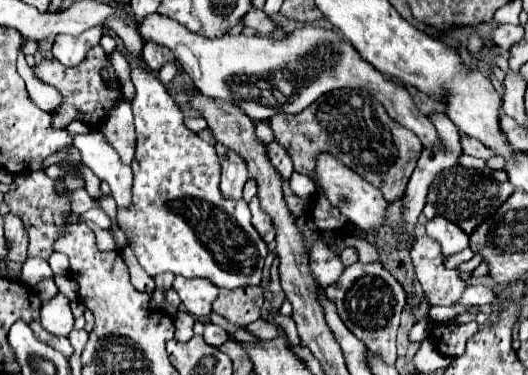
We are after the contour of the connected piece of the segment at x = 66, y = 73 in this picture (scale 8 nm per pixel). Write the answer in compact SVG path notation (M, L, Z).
M96 45L92 47L84 61L76 67L64 67L60 61L56 59L42 59L40 63L36 63L32 67L34 75L46 83L46 85L52 85L58 89L58 93L62 95L62 103L58 105L58 109L54 113L50 113L52 117L52 127L54 129L66 129L68 123L72 121L82 121L88 129L96 131L100 129L106 119L108 119L108 113L124 99L124 93L122 93L122 85L118 81L112 81L108 83L104 77L102 77L102 71L106 69L108 65L108 57L106 57L106 51Z

